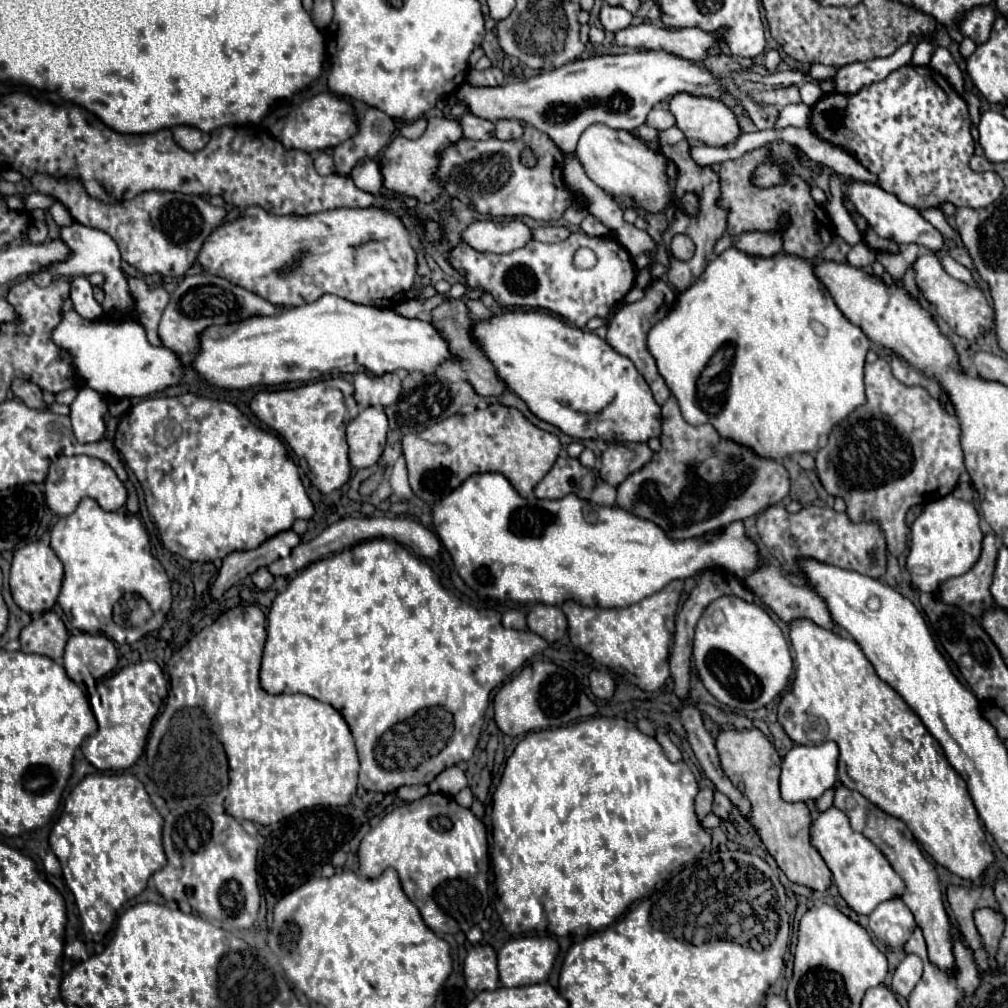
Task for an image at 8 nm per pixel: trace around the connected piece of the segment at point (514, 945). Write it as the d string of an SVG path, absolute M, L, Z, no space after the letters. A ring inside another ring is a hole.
M518 936L498 951L499 982L504 987L534 985L548 977L558 943L550 936Z

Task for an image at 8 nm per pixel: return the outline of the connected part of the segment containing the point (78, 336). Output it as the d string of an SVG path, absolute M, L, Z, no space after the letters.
M68 311L62 323L54 329L52 339L58 347L66 349L74 357L76 373L84 379L86 387L100 391L104 397L148 397L166 387L178 385L184 375L182 359L168 347L154 347L148 343L144 327L134 321L108 323L90 321L80 317L76 311Z

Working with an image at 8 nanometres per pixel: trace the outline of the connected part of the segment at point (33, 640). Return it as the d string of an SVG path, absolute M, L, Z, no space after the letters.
M54 611L42 613L20 633L20 645L24 653L46 655L56 663L62 661L66 639L68 639L66 625Z

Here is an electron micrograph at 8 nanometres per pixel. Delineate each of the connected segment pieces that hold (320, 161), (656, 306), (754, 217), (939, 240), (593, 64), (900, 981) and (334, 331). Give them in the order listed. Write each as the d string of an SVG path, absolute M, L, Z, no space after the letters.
M324 151L314 157L314 167L316 167L316 171L318 171L320 175L330 175L330 173L334 173L334 161L332 161L332 157L330 157L328 153L324 153Z
M654 279L648 287L646 287L646 293L640 301L634 301L634 303L626 303L622 305L616 315L612 317L610 325L608 325L608 335L606 335L606 341L608 345L618 351L620 355L632 359L632 363L636 365L638 373L646 379L646 383L650 385L652 393L654 393L654 399L662 405L668 397L670 397L670 391L664 383L664 379L660 377L658 369L656 369L656 363L654 363L654 357L648 353L646 349L646 333L648 329L658 323L662 317L666 317L670 313L670 309L674 307L674 301L676 301L676 293L662 281L662 279Z
M758 147L754 151L744 153L740 159L734 161L724 161L720 165L720 185L722 185L722 199L720 205L724 209L730 211L728 215L728 235L740 235L746 231L764 231L764 233L774 233L778 229L778 221L782 219L782 215L788 215L788 225L782 231L782 245L784 251L790 255L798 255L804 259L814 259L818 257L818 253L828 245L828 241L824 239L824 231L832 231L832 227L826 227L830 221L824 207L820 207L812 195L810 195L810 185L800 179L794 173L786 173L784 175L784 183L780 185L772 185L772 187L758 187L752 183L752 173L758 165L762 163L772 163L774 155L770 153L770 149Z
M852 181L848 183L848 191L846 195L850 197L850 201L856 205L856 211L874 227L876 235L884 237L884 239L892 239L900 245L910 245L916 243L920 247L926 247L934 253L938 253L940 249L944 249L944 237L942 233L932 227L916 207L904 205L894 193L888 193L884 189L880 189L874 183L860 183L860 181Z
M634 51L624 55L576 59L526 81L498 87L474 87L466 81L454 95L450 95L450 101L464 103L470 113L488 121L518 119L528 123L552 137L564 155L572 155L586 127L602 123L614 129L636 131L636 127L646 121L654 105L680 91L718 99L722 87L716 83L716 75L702 65L666 51Z
M906 955L904 961L898 965L894 979L892 979L892 989L902 995L904 999L910 997L912 989L922 977L922 961L918 955Z
M324 295L320 299L316 299L314 303L308 305L300 305L300 307L292 307L292 309L284 309L280 315L276 317L250 317L244 319L240 323L232 323L232 325L212 325L208 327L202 337L200 337L200 353L194 361L196 371L210 383L218 385L218 387L226 387L226 389L248 389L254 385L278 385L284 381L314 381L314 379L324 379L330 375L344 375L344 373L360 373L366 371L366 375L370 377L380 377L384 373L392 373L398 369L404 369L408 373L418 371L418 373L434 373L444 361L456 361L456 357L452 357L452 353L448 353L448 345L444 345L444 337L440 337L440 333L436 333L436 329L432 329L432 325L428 325L428 321L422 319L408 319L402 317L400 313L396 313L394 309L380 309L380 307L370 307L370 305L356 305L348 299L336 297L336 295Z

